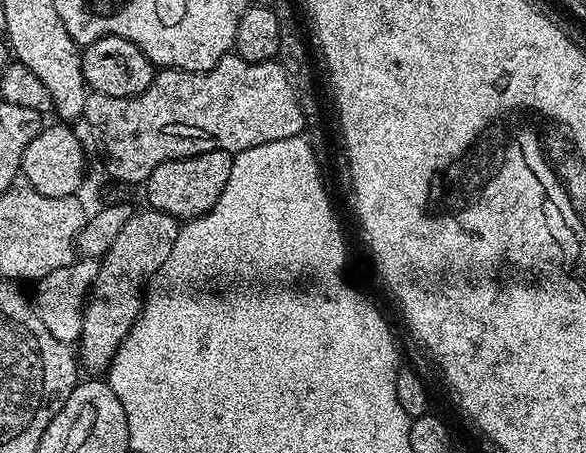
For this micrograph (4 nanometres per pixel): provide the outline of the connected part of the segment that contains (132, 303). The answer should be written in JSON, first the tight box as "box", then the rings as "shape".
{"box":[79,208,182,371],"shape":[[[152,208],[138,209],[123,224],[115,244],[100,259],[101,268],[97,283],[81,311],[81,337],[79,339],[79,362],[89,370],[108,371],[117,349],[129,334],[143,305],[143,291],[154,274],[163,268],[163,260],[171,253],[171,247],[179,236],[182,223],[167,212]]]}

